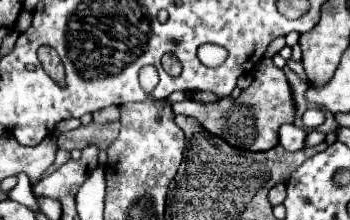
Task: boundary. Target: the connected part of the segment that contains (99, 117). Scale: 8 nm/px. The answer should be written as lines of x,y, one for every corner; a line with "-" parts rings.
107,106
107,108
101,108
99,112
93,114
95,124
111,124
117,120
119,120
119,108
117,106

